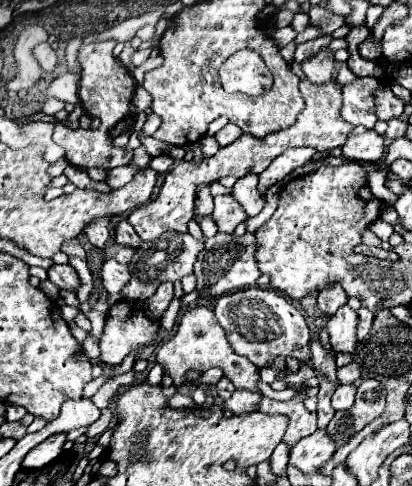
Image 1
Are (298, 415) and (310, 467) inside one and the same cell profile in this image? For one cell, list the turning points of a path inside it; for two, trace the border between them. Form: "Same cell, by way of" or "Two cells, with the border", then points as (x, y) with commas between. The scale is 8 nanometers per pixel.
Two cells, with the border (291, 448), (301, 438), (309, 437), (310, 435), (312, 435), (312, 433), (315, 433), (319, 428)

